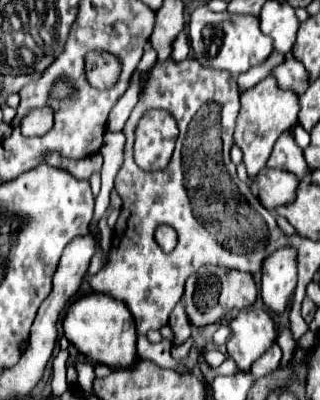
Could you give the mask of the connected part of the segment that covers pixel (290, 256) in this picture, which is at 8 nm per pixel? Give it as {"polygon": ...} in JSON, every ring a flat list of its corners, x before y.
{"polygon":[[283,247,265,259,261,271,261,299,275,313,281,315,291,301,297,285,297,261,295,249]]}

